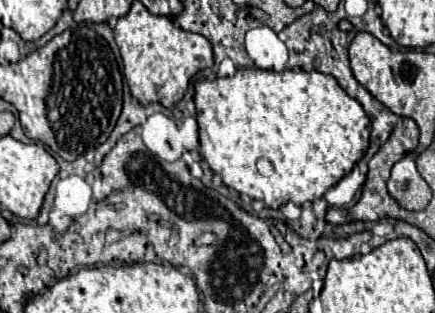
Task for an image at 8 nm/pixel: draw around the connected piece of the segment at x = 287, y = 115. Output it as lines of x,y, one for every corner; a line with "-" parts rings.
238,69
234,77
218,77
214,81
198,81
196,83
196,119
200,127
200,155
204,161
210,165
210,169
222,177
224,185
230,189
236,189
242,195
248,195
250,199
260,199
266,203
270,209
278,209
284,203
292,201
302,207
302,203
312,203
314,199
320,199
330,187
334,187
344,175
352,171
352,167
364,157
368,149
368,139
370,139
370,119
362,105
346,95
346,91
338,85
338,81
332,75
324,75
320,71
302,71
302,69
286,69
286,71
262,71
262,69

